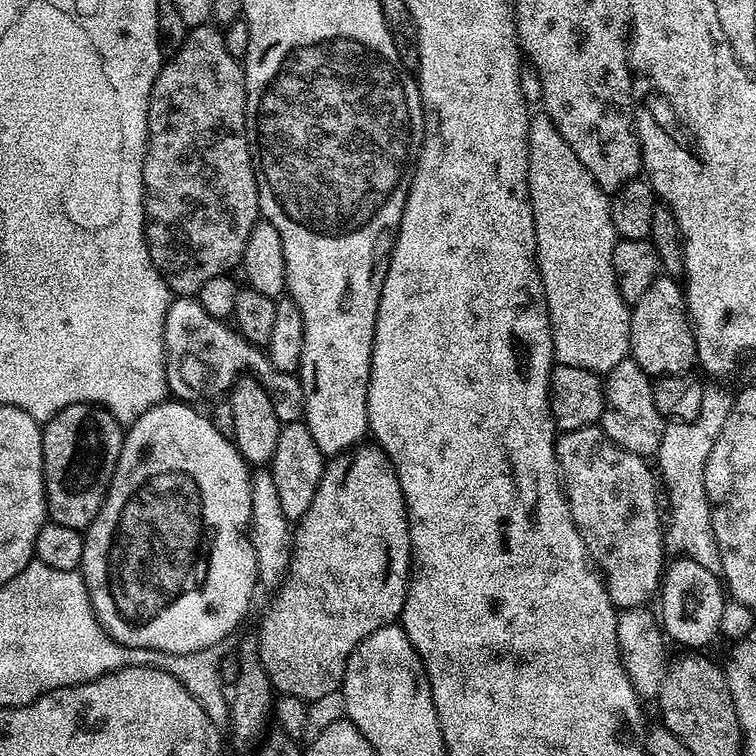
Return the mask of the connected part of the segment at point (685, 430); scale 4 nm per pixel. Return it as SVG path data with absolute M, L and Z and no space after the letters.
M705 387L698 418L665 423L662 446L658 446L654 457L659 483L670 500L671 517L664 533L665 549L672 551L673 548L676 554L683 554L687 559L698 562L698 566L706 566L710 574L718 577L723 577L724 571L712 529L712 510L706 498L704 471L706 458L710 458L710 450L714 446L714 438L718 438L722 426L726 426L733 399L731 391L728 393L724 388Z

